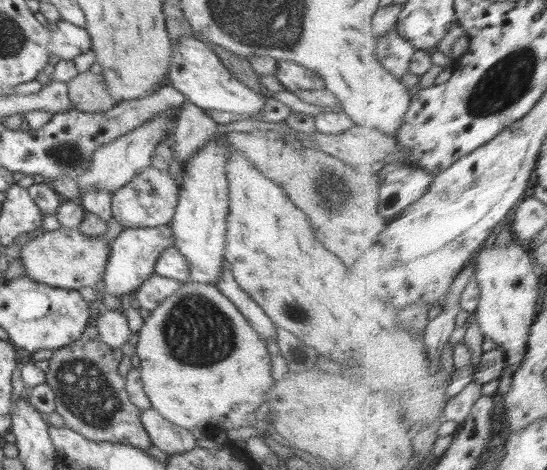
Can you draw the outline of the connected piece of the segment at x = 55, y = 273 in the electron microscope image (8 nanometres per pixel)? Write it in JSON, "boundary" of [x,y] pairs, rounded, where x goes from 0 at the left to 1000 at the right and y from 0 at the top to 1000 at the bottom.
{"boundary":[[[113,481],[62,509],[38,511],[29,530],[42,560],[44,587],[101,613],[143,617],[185,606],[203,517],[194,511],[194,500],[159,502],[139,485]]]}

